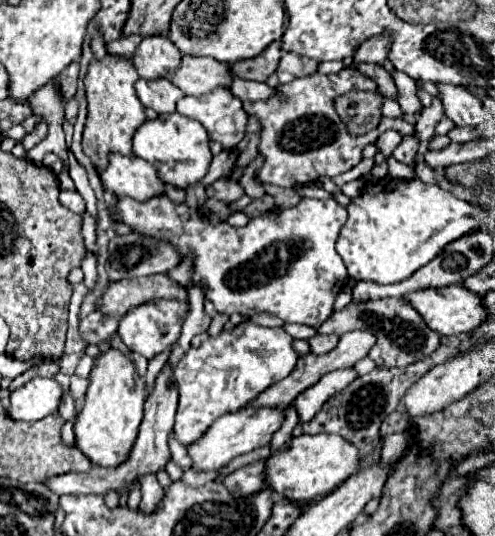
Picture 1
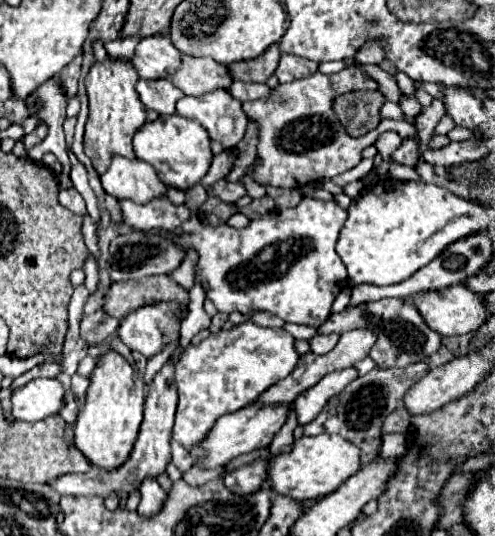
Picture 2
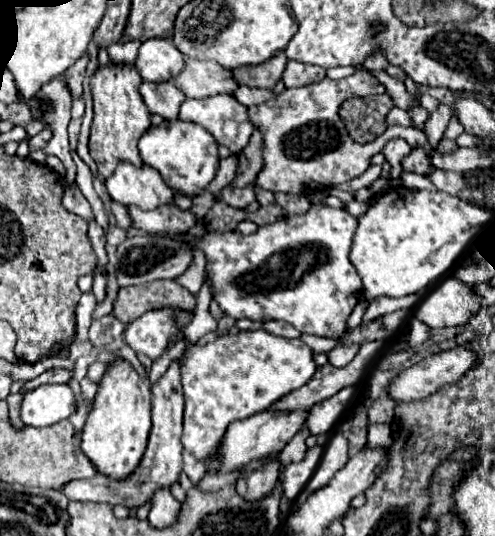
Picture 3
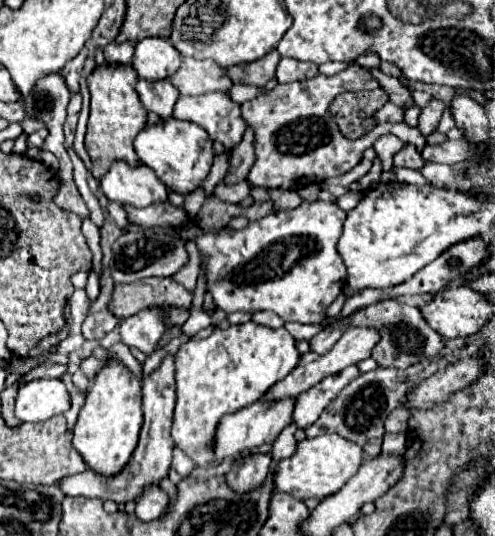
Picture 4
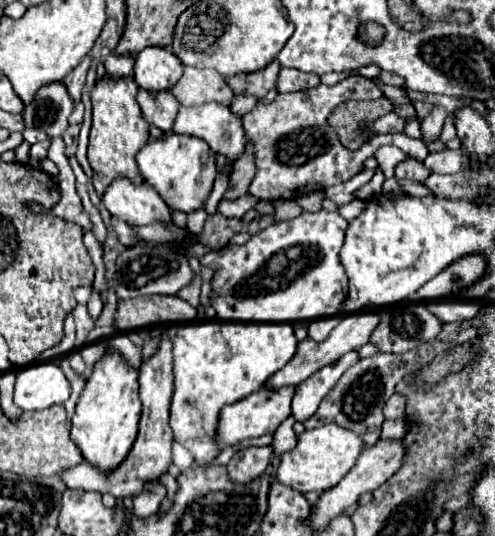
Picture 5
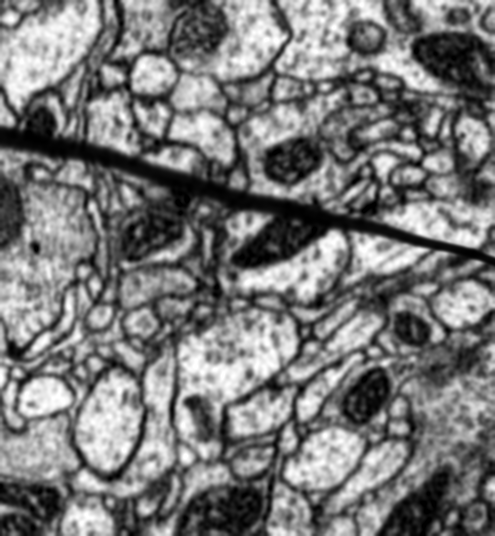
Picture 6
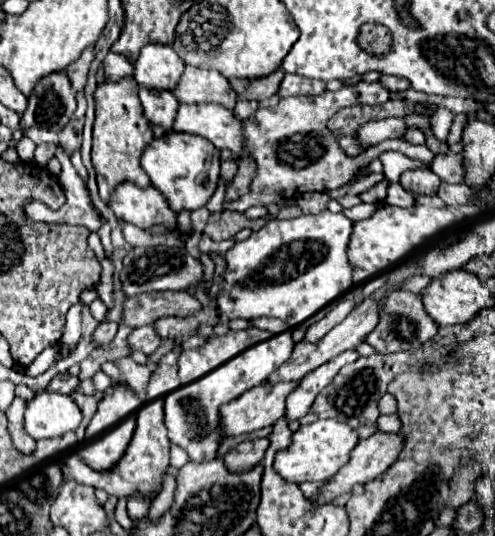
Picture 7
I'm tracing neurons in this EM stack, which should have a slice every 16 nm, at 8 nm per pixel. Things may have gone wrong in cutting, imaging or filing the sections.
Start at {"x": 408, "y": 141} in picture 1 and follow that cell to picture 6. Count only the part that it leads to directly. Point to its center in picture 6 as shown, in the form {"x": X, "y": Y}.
{"x": 410, "y": 176}

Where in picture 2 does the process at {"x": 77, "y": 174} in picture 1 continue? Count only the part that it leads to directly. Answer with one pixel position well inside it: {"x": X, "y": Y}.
{"x": 79, "y": 174}

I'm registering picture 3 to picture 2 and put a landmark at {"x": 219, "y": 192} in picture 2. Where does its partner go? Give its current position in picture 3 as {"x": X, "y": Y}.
{"x": 226, "y": 197}

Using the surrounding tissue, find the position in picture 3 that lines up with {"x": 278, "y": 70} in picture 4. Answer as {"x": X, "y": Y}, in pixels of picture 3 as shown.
{"x": 285, "y": 75}

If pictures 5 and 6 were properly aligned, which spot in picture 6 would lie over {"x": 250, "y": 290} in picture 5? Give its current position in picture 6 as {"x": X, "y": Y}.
{"x": 252, "y": 257}

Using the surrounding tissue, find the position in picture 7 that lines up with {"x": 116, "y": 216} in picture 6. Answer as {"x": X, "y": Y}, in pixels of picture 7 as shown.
{"x": 119, "y": 250}

